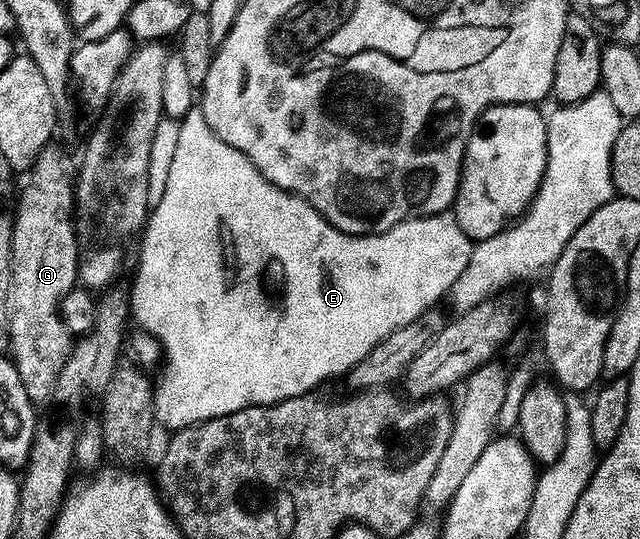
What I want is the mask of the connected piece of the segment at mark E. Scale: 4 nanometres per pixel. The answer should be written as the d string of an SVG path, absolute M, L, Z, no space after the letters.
M198 108L186 112L186 116L179 119L180 131L178 132L178 149L174 151L174 160L170 163L170 177L166 180L166 192L162 192L162 200L158 200L156 206L151 207L150 217L142 231L140 242L140 268L136 272L136 279L130 285L130 314L143 333L154 336L160 341L162 351L162 369L159 371L160 384L158 380L158 389L155 391L155 421L161 426L164 425L168 432L175 432L193 426L199 422L205 422L211 418L218 416L226 416L238 412L247 406L268 406L271 402L281 402L287 398L293 398L299 394L307 394L315 391L323 384L327 378L336 378L347 375L348 371L354 368L354 364L358 364L367 356L374 348L374 344L378 344L386 336L390 336L390 332L394 332L398 328L402 328L406 324L410 324L414 320L418 320L418 316L422 316L427 310L433 309L437 305L436 302L440 297L447 295L452 289L454 280L458 280L458 276L462 276L462 268L466 268L466 264L470 264L470 256L474 245L473 239L466 236L466 232L462 232L462 228L457 224L455 217L451 213L431 214L425 218L407 218L404 222L394 224L394 228L390 228L381 234L347 234L338 228L334 228L326 219L306 201L305 198L299 198L297 194L291 194L289 190L278 188L273 182L268 182L266 176L262 176L262 172L258 172L251 160L242 152L238 152L238 148L230 148L230 144L226 144L226 140L222 140L210 128L210 124L206 124L204 113Z

